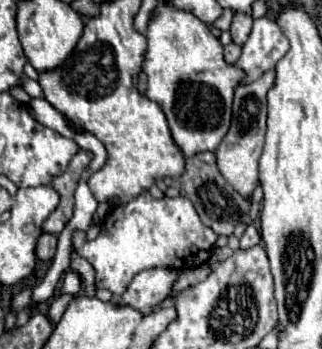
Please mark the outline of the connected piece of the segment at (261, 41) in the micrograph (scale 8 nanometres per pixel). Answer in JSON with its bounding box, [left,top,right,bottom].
[234,17,288,85]

